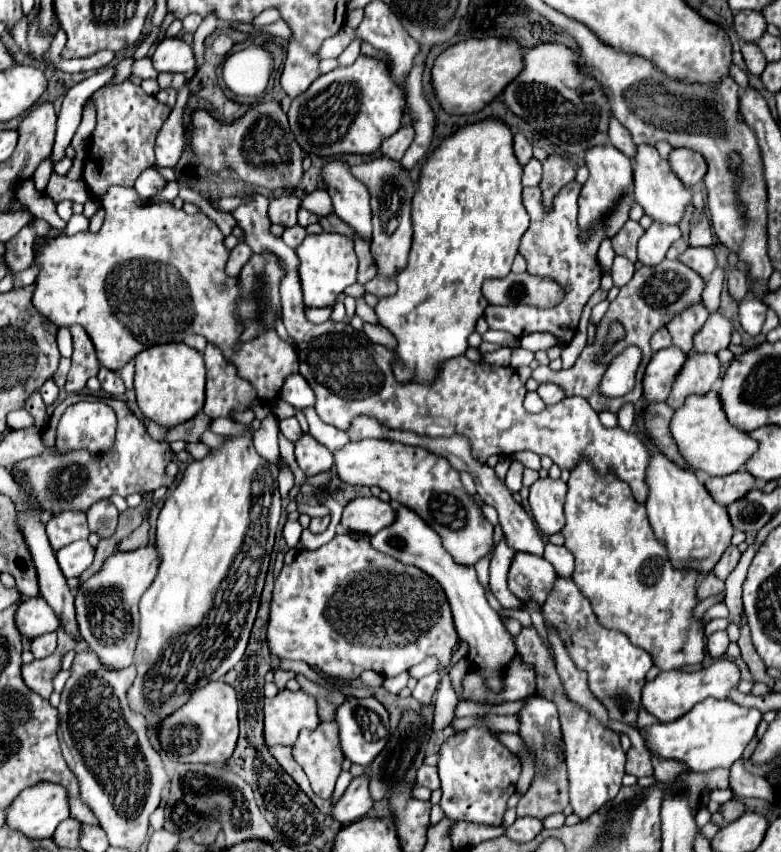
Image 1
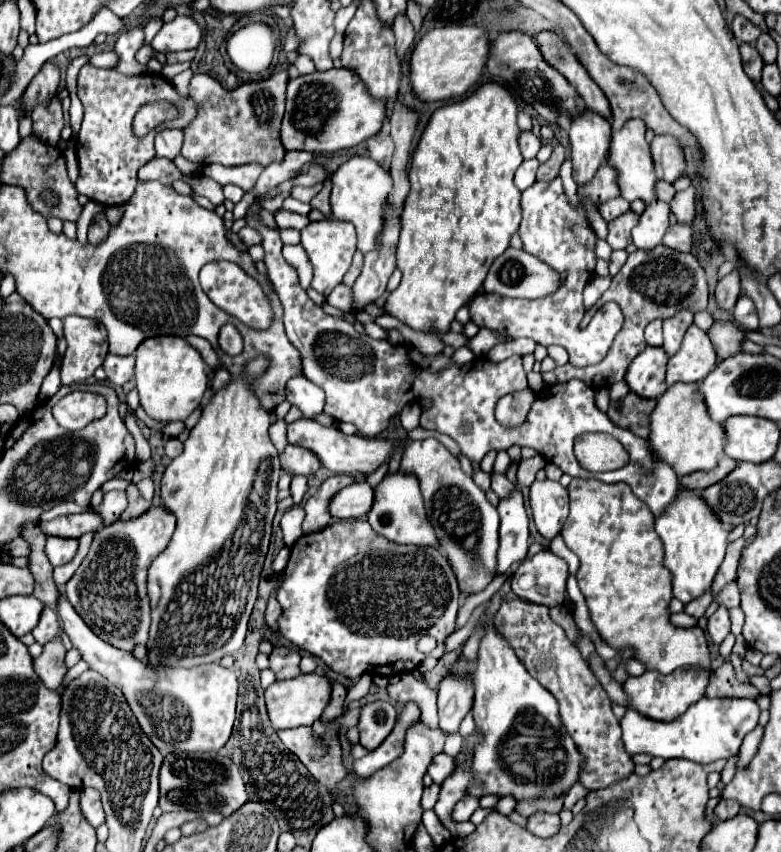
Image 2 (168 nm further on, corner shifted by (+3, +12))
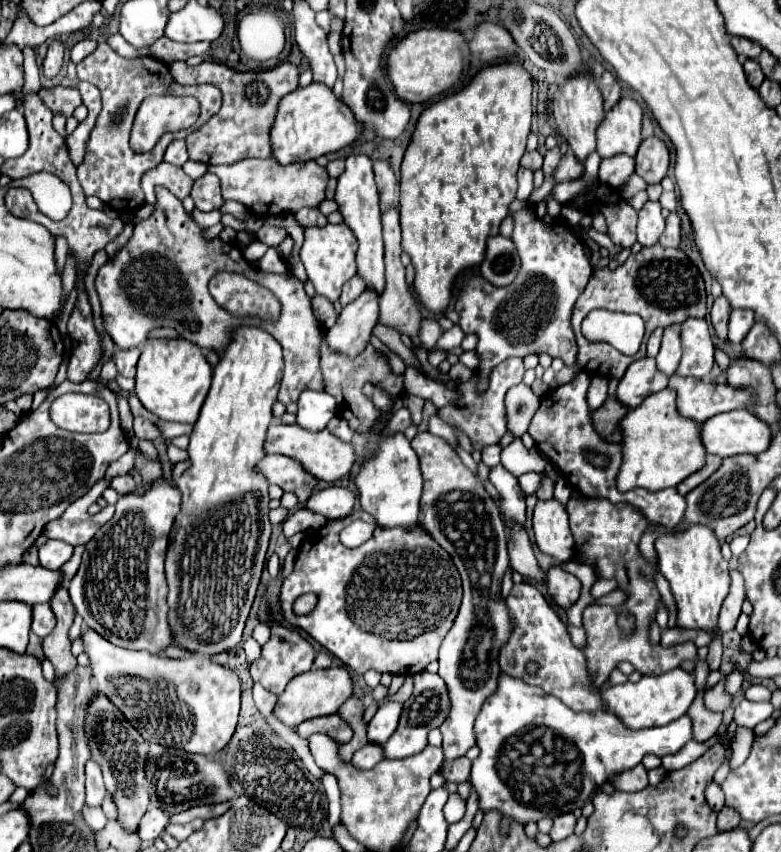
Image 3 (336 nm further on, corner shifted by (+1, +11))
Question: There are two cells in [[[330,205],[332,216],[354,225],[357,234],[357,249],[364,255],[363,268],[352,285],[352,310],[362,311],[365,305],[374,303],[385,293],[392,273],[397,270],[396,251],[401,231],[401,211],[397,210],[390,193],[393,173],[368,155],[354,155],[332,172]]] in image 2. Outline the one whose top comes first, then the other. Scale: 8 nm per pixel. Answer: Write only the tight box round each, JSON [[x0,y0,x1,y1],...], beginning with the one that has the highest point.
[[330,155,393,252],[352,200,401,311]]

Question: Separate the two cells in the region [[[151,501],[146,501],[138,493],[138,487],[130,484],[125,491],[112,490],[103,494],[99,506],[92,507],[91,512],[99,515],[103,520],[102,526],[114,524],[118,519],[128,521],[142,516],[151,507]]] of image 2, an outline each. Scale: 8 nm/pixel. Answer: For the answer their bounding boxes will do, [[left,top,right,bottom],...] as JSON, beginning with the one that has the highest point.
[[119,483,152,522],[91,490,128,526]]

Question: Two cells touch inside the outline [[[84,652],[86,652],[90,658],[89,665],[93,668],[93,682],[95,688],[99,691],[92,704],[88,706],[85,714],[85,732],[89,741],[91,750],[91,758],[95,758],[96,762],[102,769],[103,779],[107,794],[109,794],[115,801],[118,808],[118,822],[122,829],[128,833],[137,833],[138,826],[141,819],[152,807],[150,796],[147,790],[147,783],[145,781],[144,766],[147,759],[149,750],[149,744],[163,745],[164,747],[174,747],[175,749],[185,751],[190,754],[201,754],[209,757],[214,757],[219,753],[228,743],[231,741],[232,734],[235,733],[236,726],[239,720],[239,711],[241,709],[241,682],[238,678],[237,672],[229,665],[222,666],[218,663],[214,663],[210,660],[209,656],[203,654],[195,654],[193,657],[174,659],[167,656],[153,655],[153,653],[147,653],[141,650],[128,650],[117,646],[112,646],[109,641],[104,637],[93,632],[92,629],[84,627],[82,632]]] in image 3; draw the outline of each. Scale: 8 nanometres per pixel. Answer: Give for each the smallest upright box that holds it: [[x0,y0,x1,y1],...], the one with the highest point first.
[[82,627,241,757],[85,694,152,833]]

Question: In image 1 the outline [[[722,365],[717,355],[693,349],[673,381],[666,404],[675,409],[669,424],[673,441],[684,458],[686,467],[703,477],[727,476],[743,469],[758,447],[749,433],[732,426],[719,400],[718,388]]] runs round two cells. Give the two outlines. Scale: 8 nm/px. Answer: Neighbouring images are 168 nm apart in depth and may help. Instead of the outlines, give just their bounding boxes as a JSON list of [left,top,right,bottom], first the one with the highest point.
[[666,350,723,409],[669,387,758,477]]

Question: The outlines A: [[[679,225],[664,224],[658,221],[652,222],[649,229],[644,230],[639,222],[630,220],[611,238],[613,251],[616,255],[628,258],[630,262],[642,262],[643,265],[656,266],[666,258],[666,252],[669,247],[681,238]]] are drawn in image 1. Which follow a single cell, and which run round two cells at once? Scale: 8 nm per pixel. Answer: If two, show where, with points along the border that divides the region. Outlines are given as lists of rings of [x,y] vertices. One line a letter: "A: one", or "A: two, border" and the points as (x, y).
A: two, border (645, 230), (638, 238), (636, 247), (638, 259)

